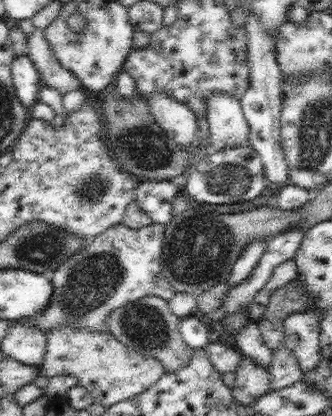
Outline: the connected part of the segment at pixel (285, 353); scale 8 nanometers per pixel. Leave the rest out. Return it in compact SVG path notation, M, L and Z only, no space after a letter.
M282 344L273 352L272 360L269 362L269 369L271 374L270 391L266 391L266 394L292 386L304 375L303 370L299 368L294 353L291 353L291 350Z

